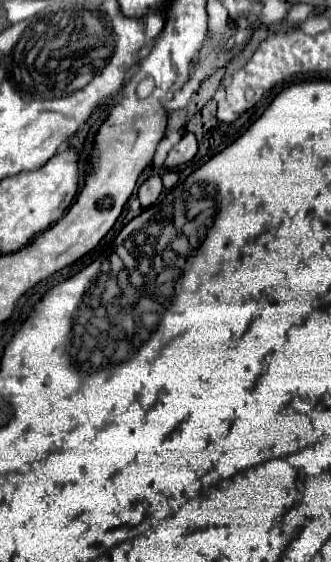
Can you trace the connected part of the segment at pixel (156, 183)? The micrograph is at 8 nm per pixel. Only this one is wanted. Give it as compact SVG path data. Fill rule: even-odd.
M152 175L150 179L146 179L138 189L138 201L142 209L148 209L152 203L156 203L160 193L162 193L162 179L158 175Z

